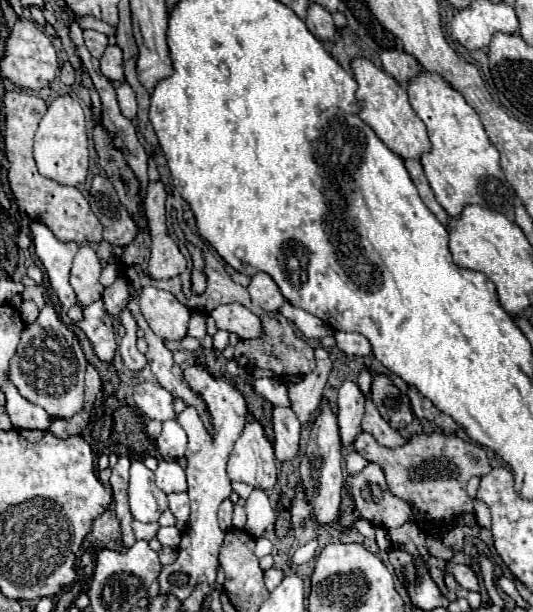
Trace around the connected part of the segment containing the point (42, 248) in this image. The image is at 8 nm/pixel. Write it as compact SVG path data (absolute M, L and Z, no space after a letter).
M34 221L30 225L30 231L32 231L32 241L34 241L34 251L36 251L38 259L42 261L42 265L50 277L50 285L54 287L54 291L60 299L61 311L59 316L69 326L71 320L67 316L68 310L78 303L76 293L68 281L72 259L78 251L78 245L76 243L60 243L54 237L54 233L38 221Z

